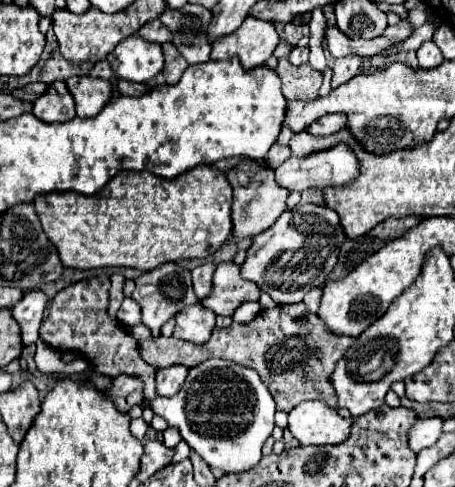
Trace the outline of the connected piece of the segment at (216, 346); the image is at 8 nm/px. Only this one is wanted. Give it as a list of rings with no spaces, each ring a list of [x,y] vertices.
[[[303,303],[295,305],[277,305],[273,309],[261,311],[251,323],[231,323],[229,327],[221,329],[215,327],[211,339],[205,345],[193,345],[191,341],[181,341],[175,337],[149,337],[139,341],[141,357],[163,369],[171,365],[185,365],[195,367],[205,359],[219,357],[241,363],[251,367],[259,373],[261,381],[271,391],[277,409],[289,413],[301,401],[319,399],[329,407],[337,407],[337,395],[333,393],[333,385],[329,383],[329,373],[333,373],[337,361],[345,355],[349,345],[353,345],[353,337],[335,335],[327,331],[325,323],[307,311]]]

